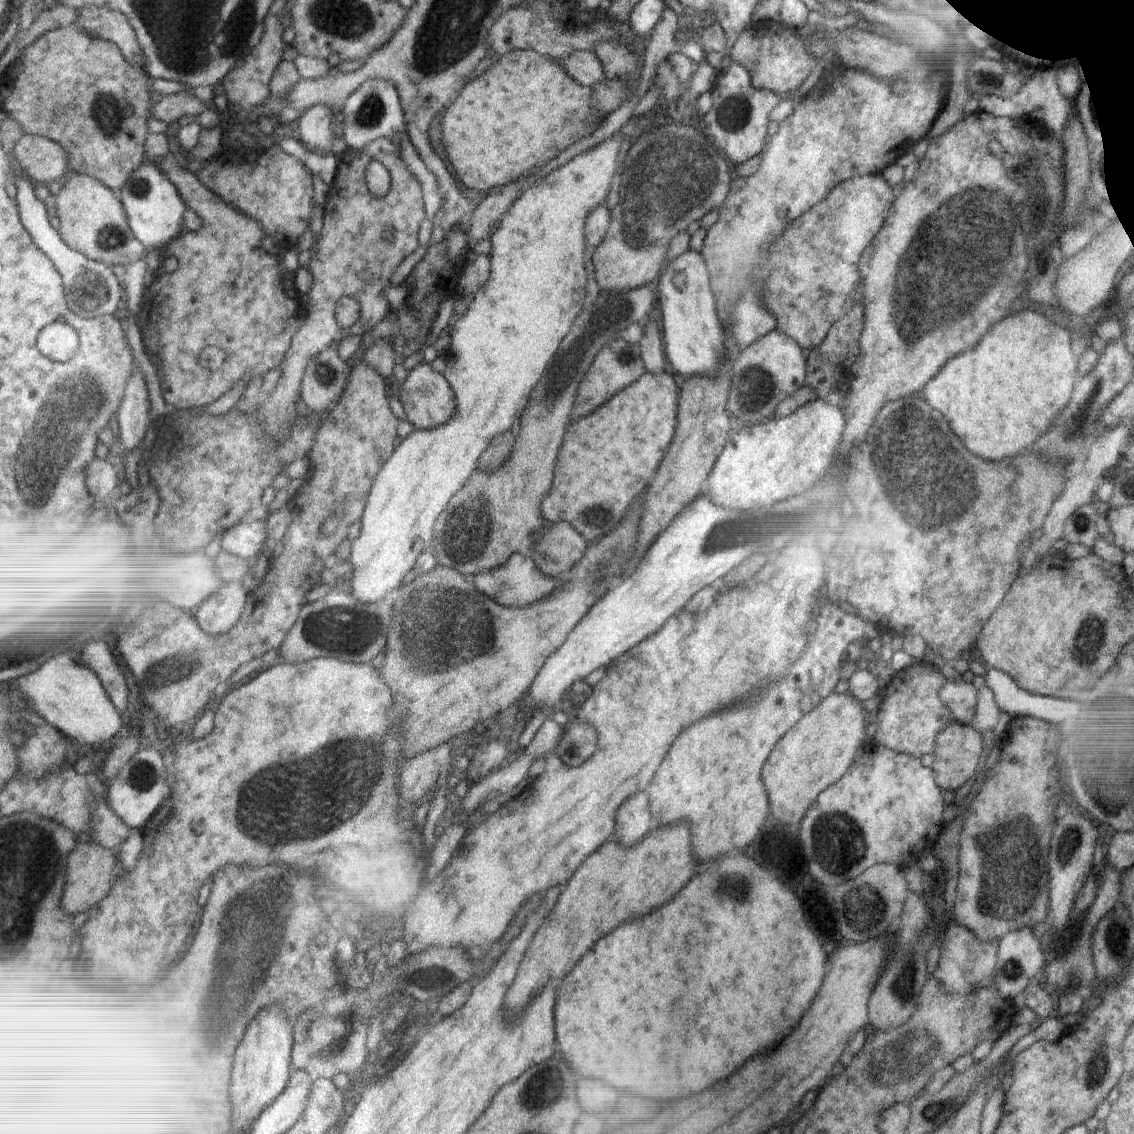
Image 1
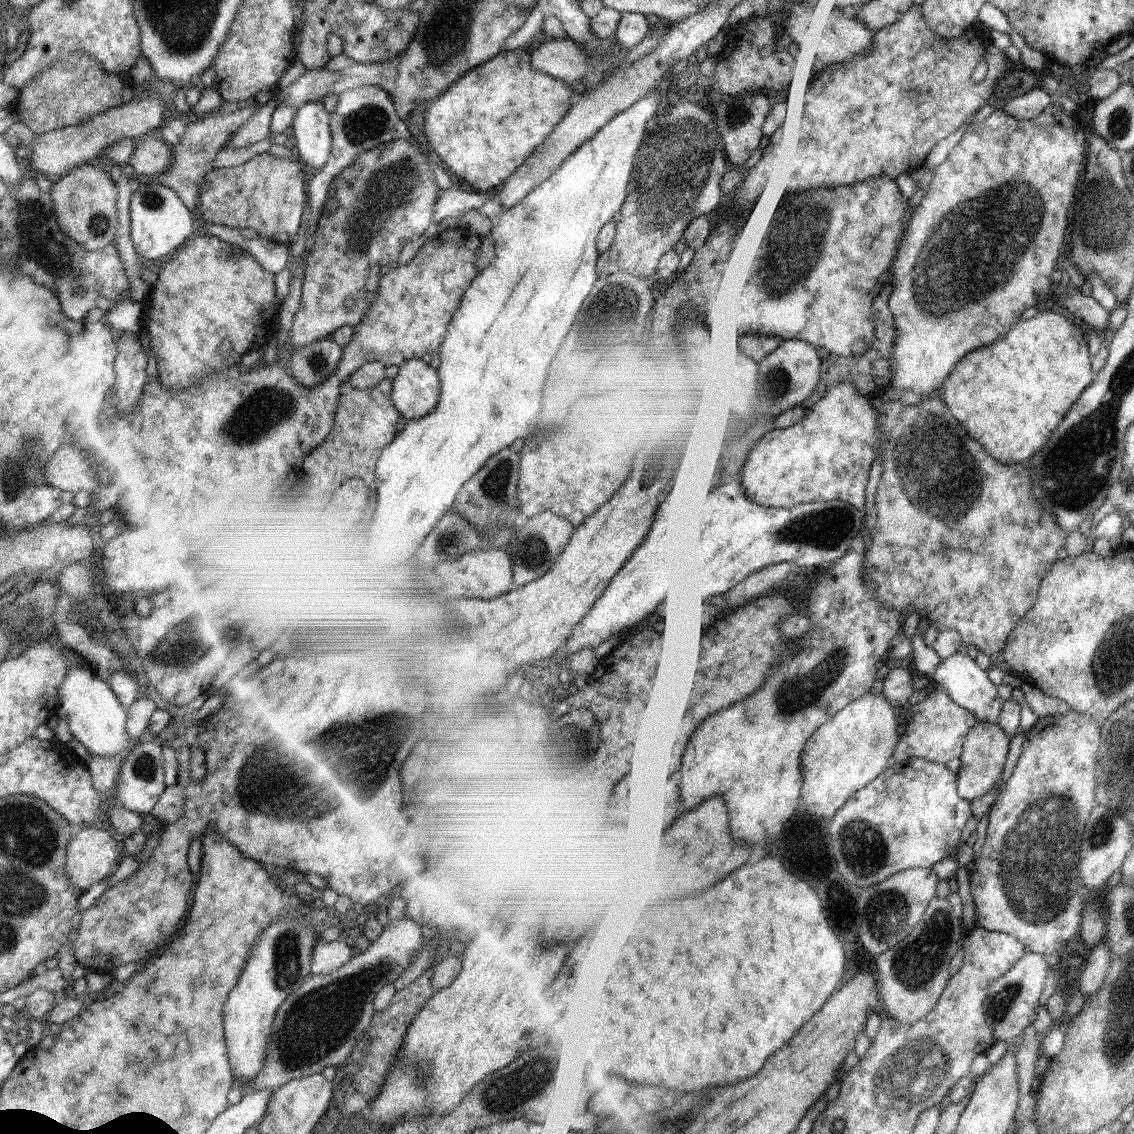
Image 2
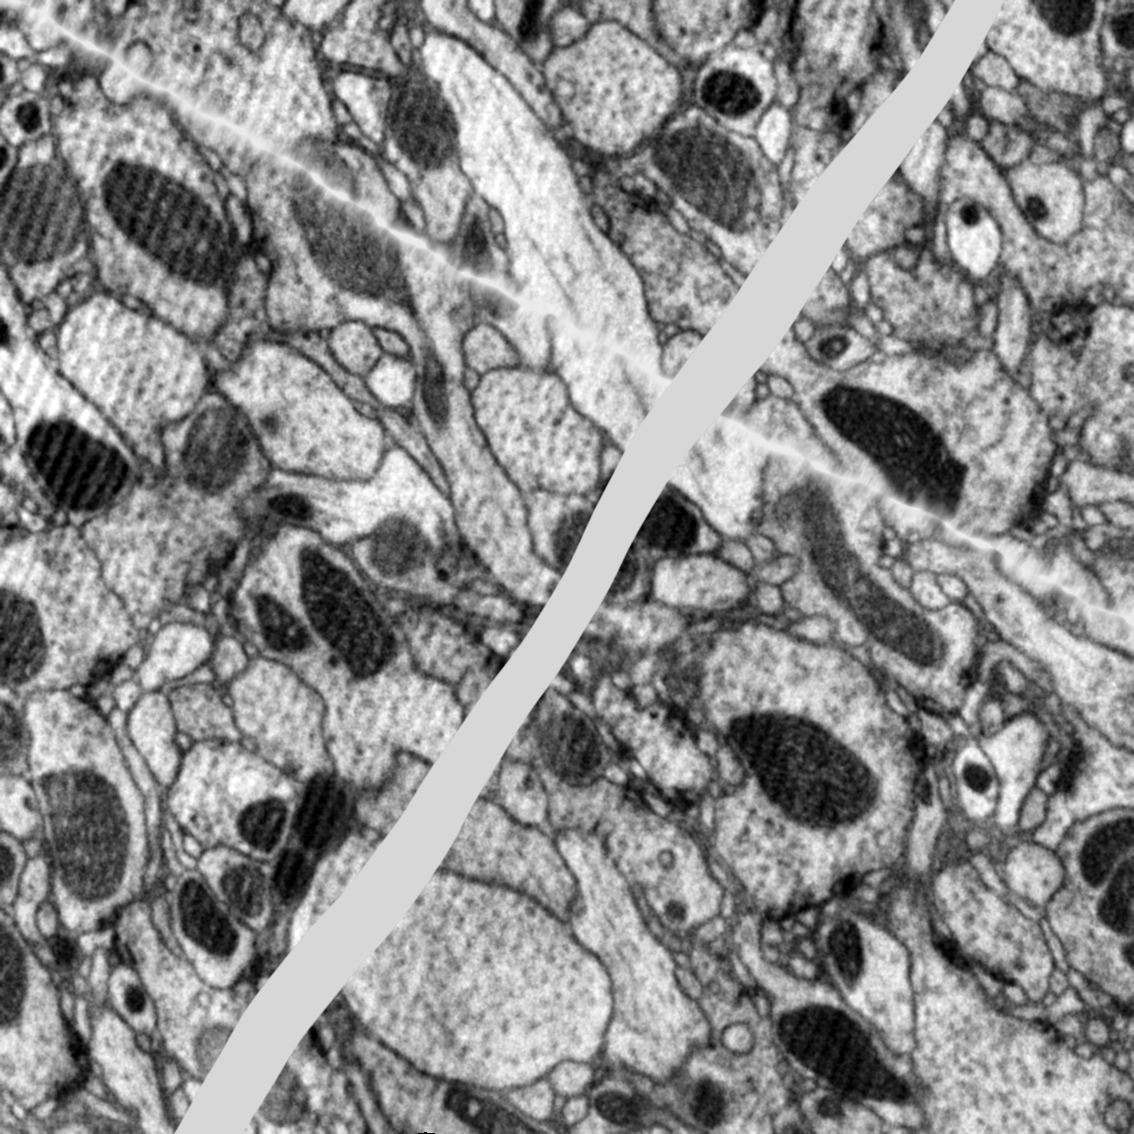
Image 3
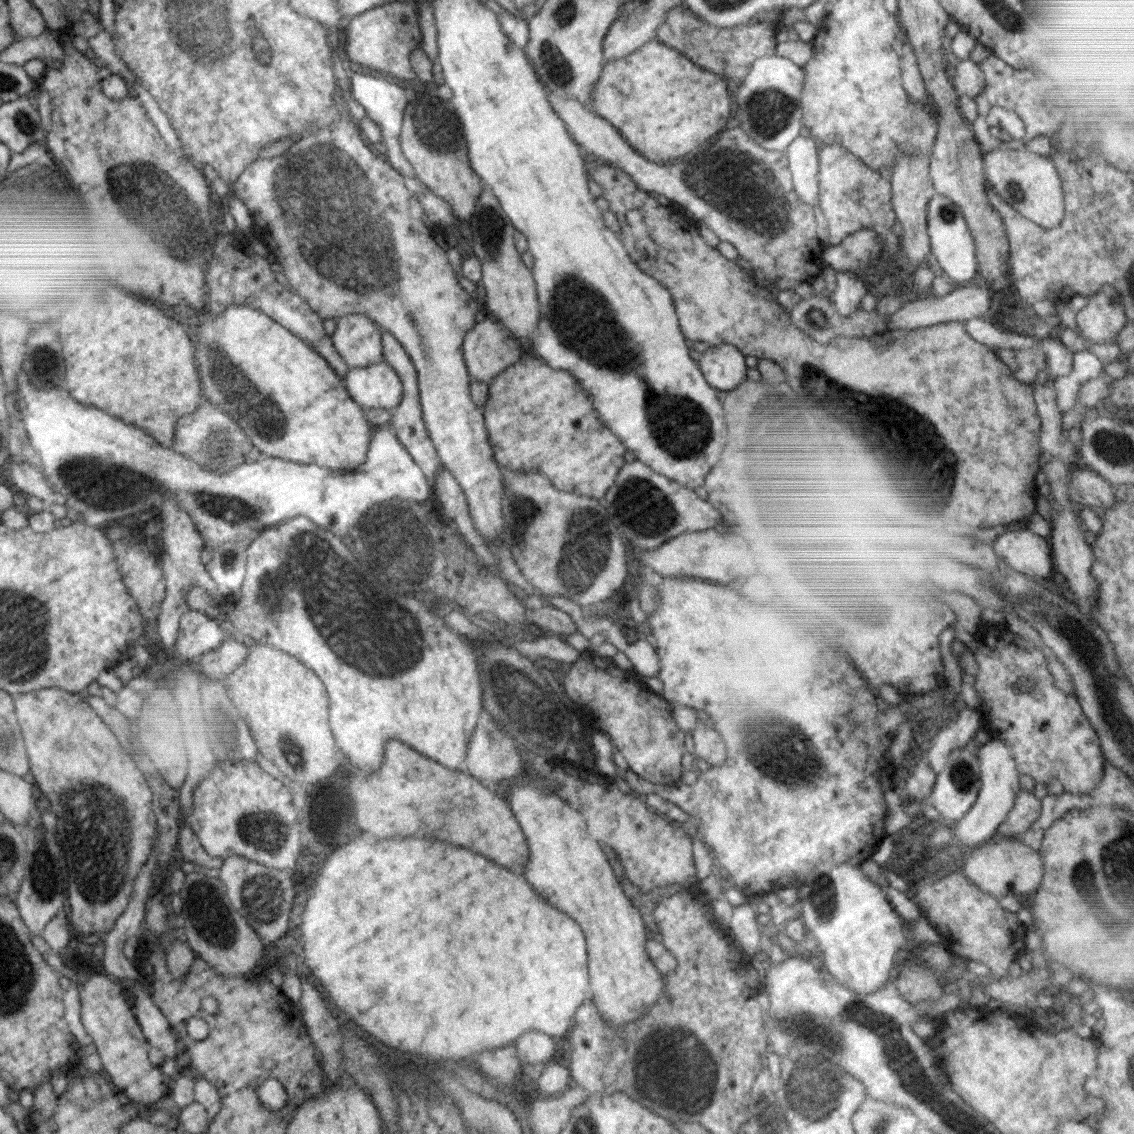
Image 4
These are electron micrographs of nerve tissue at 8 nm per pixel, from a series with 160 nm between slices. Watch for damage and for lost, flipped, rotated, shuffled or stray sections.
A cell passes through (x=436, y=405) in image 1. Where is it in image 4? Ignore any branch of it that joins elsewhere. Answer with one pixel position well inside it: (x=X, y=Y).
(x=724, y=367)

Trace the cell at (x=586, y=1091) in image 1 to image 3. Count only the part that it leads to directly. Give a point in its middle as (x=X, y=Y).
(x=571, y=1080)

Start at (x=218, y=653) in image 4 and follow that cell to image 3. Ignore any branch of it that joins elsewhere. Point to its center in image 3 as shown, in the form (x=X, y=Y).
(x=230, y=662)

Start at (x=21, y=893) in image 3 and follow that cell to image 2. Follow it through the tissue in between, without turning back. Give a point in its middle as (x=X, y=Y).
(x=1094, y=972)

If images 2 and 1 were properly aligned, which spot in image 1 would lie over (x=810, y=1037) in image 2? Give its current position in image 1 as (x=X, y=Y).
(x=792, y=1028)

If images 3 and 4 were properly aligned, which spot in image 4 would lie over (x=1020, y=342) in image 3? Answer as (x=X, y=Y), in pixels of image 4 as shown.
(x=1007, y=332)

